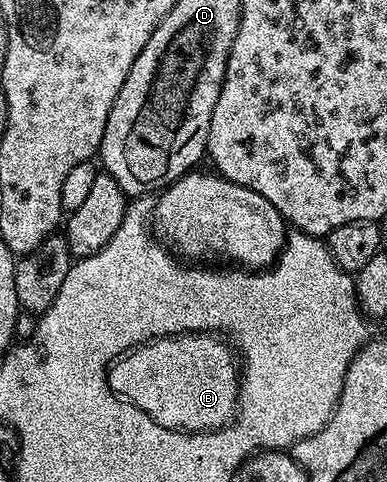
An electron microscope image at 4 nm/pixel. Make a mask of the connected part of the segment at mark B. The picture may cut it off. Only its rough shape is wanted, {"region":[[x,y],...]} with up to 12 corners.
{"region":[[167,335],[108,368],[113,394],[172,431],[228,427],[239,359]]}

